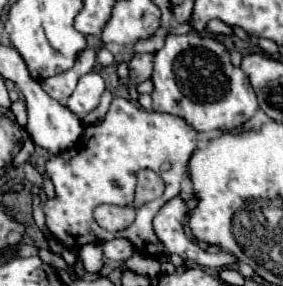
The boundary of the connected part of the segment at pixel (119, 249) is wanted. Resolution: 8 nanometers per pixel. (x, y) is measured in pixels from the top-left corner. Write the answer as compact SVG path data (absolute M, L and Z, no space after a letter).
M110 239L102 243L102 251L104 251L104 257L110 261L124 261L136 253L134 245L128 239Z

